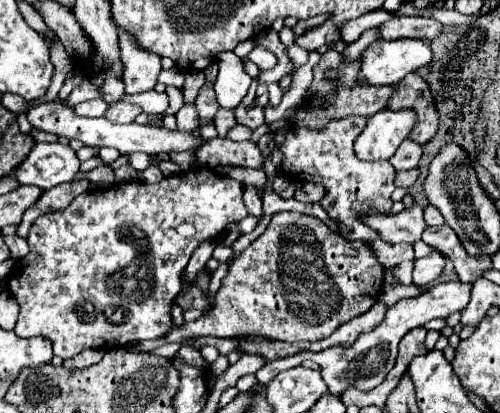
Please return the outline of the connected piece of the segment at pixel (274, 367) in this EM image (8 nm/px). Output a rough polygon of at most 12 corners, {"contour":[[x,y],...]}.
{"contour":[[439,283],[387,309],[351,347],[299,353],[255,371],[269,383],[305,359],[331,393],[371,391],[405,333],[469,303],[471,283]]}

